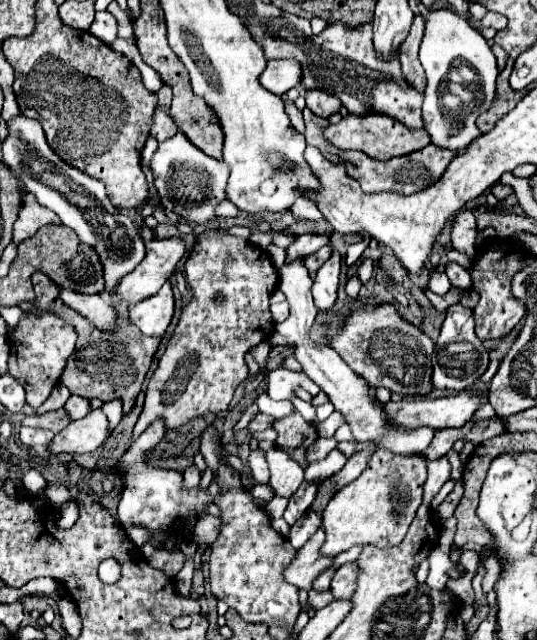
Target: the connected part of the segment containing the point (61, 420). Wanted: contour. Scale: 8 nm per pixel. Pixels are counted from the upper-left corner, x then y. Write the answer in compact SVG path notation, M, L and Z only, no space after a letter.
M56 409L56 411L48 411L42 415L28 415L24 417L22 425L28 427L42 427L42 429L50 429L52 433L60 433L68 423L70 423L70 415L66 409Z

